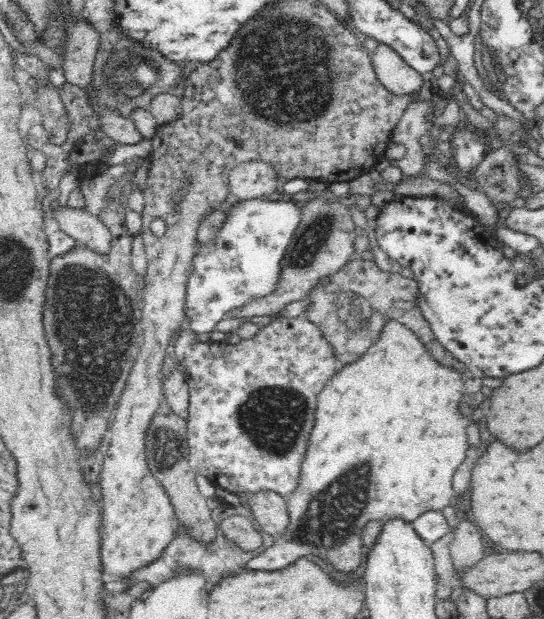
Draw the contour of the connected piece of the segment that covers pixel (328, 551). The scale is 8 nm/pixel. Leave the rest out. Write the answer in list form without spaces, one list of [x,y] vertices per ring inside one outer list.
[[[395,319],[383,321],[377,339],[356,359],[352,362],[341,365],[341,371],[334,373],[333,378],[329,378],[321,395],[317,401],[317,423],[313,429],[311,439],[309,439],[309,449],[305,453],[306,457],[302,466],[300,487],[295,493],[287,497],[289,504],[290,524],[287,532],[277,537],[277,541],[271,547],[267,547],[263,553],[249,560],[246,565],[241,565],[241,570],[233,572],[232,575],[242,574],[246,571],[277,571],[287,567],[290,563],[297,561],[297,558],[314,555],[321,561],[331,565],[335,571],[341,573],[354,573],[363,560],[361,549],[364,546],[361,528],[371,520],[381,521],[383,518],[403,518],[412,522],[419,515],[426,511],[441,511],[443,508],[454,503],[452,499],[452,477],[456,473],[458,467],[463,463],[463,459],[467,457],[467,427],[469,419],[461,419],[465,417],[465,413],[457,413],[457,405],[462,409],[461,403],[464,401],[465,377],[459,367],[449,367],[439,363],[431,350],[425,347],[425,343],[411,331],[407,326]]]

